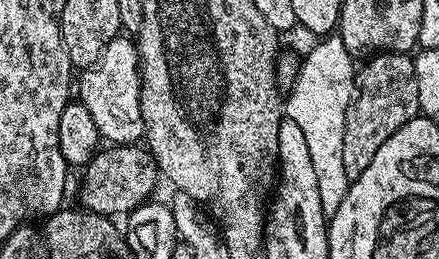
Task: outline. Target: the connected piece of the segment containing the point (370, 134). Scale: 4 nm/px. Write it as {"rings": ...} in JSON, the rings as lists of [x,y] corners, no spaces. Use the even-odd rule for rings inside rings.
{"rings":[[[378,53],[356,70],[355,92],[345,113],[343,123],[343,167],[352,183],[367,171],[375,151],[403,127],[412,117],[421,113],[419,83],[415,79],[413,57],[409,53]]]}

